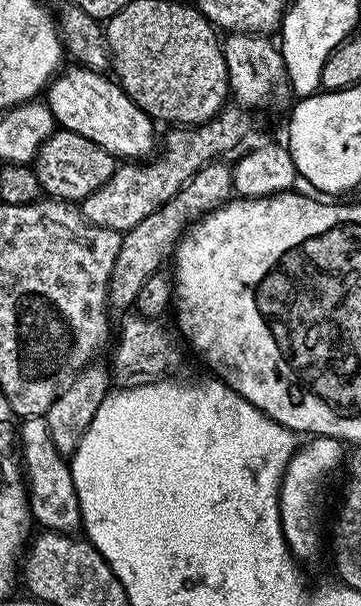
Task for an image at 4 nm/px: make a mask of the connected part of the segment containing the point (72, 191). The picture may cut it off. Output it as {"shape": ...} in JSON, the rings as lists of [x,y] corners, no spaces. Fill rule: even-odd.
{"shape":[[[63,128],[52,131],[34,159],[34,169],[41,191],[49,199],[73,204],[79,203],[99,186],[106,184],[106,180],[110,180],[110,176],[116,171],[117,165],[117,159],[107,154],[98,144],[94,144],[94,140],[86,140],[86,136],[78,136],[78,132]]]}

